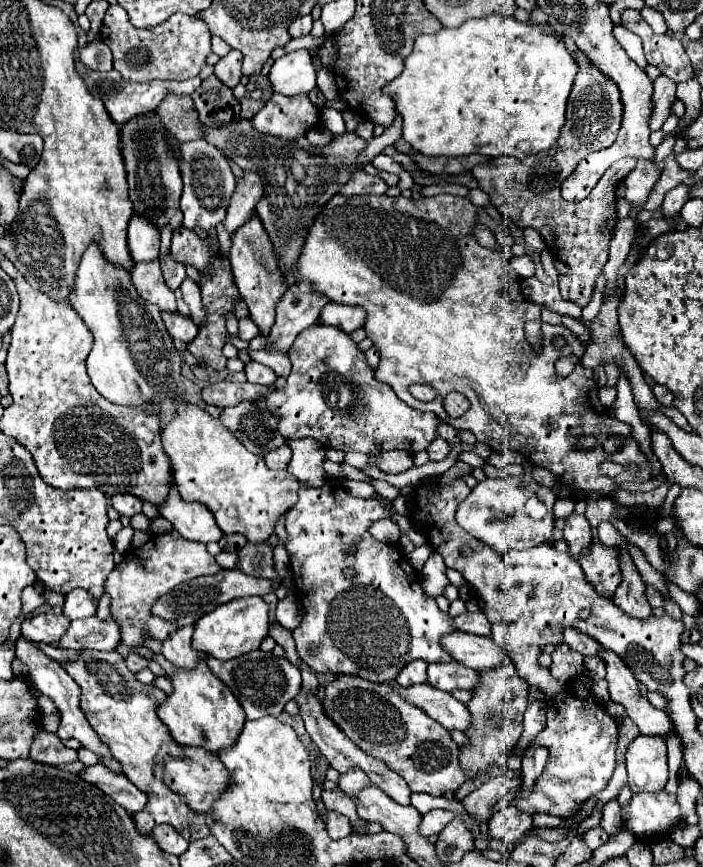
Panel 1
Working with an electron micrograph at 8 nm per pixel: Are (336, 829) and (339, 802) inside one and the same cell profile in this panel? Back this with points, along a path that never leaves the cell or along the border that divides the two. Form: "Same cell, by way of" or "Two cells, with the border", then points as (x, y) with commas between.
Two cells, with the border (328, 810), (334, 810), (335, 812), (341, 813), (343, 816), (346, 816), (350, 820), (353, 830)

